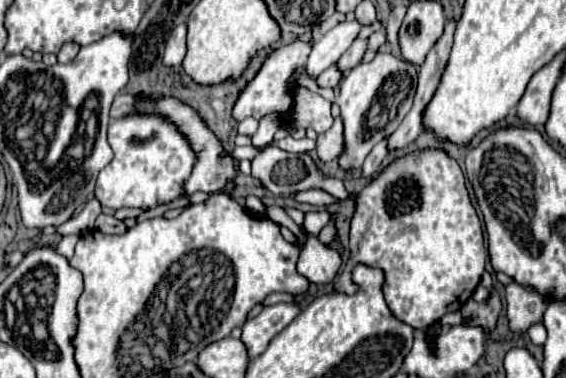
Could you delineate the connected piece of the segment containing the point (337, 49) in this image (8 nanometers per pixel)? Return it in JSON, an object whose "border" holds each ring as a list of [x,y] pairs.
{"border":[[[342,21],[336,27],[332,27],[318,43],[314,43],[312,53],[308,57],[306,73],[310,77],[318,77],[324,69],[328,69],[332,63],[336,63],[342,53],[352,45],[352,41],[358,37],[362,25],[360,21]]]}

